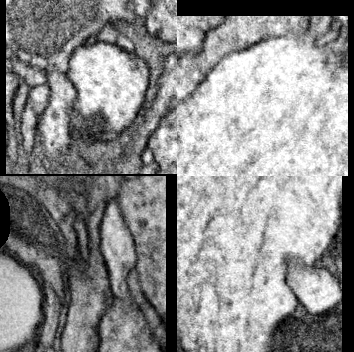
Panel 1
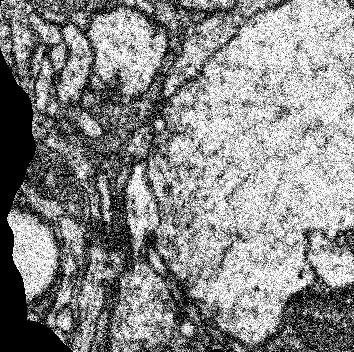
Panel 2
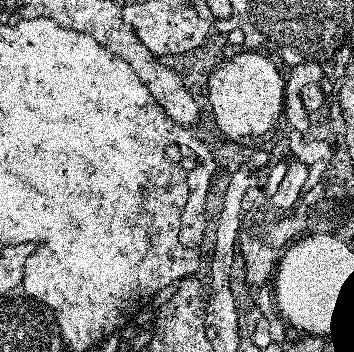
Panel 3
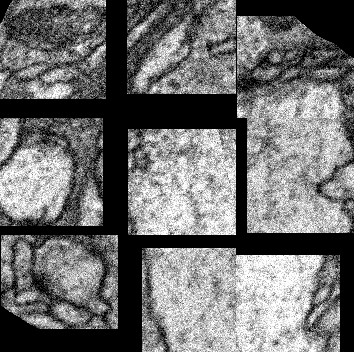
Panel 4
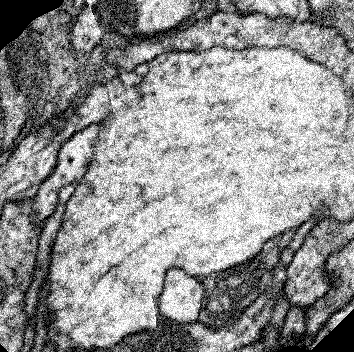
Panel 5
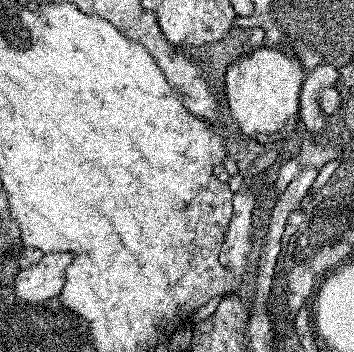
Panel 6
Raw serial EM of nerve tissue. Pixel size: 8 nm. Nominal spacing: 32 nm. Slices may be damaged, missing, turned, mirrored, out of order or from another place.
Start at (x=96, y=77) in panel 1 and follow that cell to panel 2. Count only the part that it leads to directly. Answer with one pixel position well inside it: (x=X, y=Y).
(x=130, y=50)

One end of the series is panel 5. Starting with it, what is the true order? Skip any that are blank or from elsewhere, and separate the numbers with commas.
5, 1, 2, 4, 6, 3

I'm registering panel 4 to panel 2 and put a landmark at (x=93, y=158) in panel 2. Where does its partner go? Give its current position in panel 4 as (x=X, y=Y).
(x=76, y=67)

